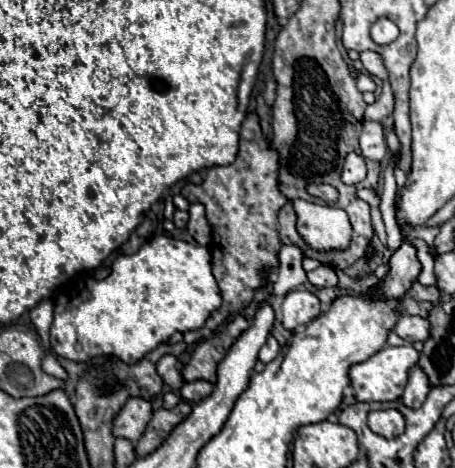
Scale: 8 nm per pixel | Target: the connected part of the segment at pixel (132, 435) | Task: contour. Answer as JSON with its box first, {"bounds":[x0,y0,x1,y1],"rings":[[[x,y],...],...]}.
{"bounds":[113,398,151,442],"rings":[[[129,398],[113,422],[115,438],[137,442],[151,420],[151,404],[143,398]]]}

